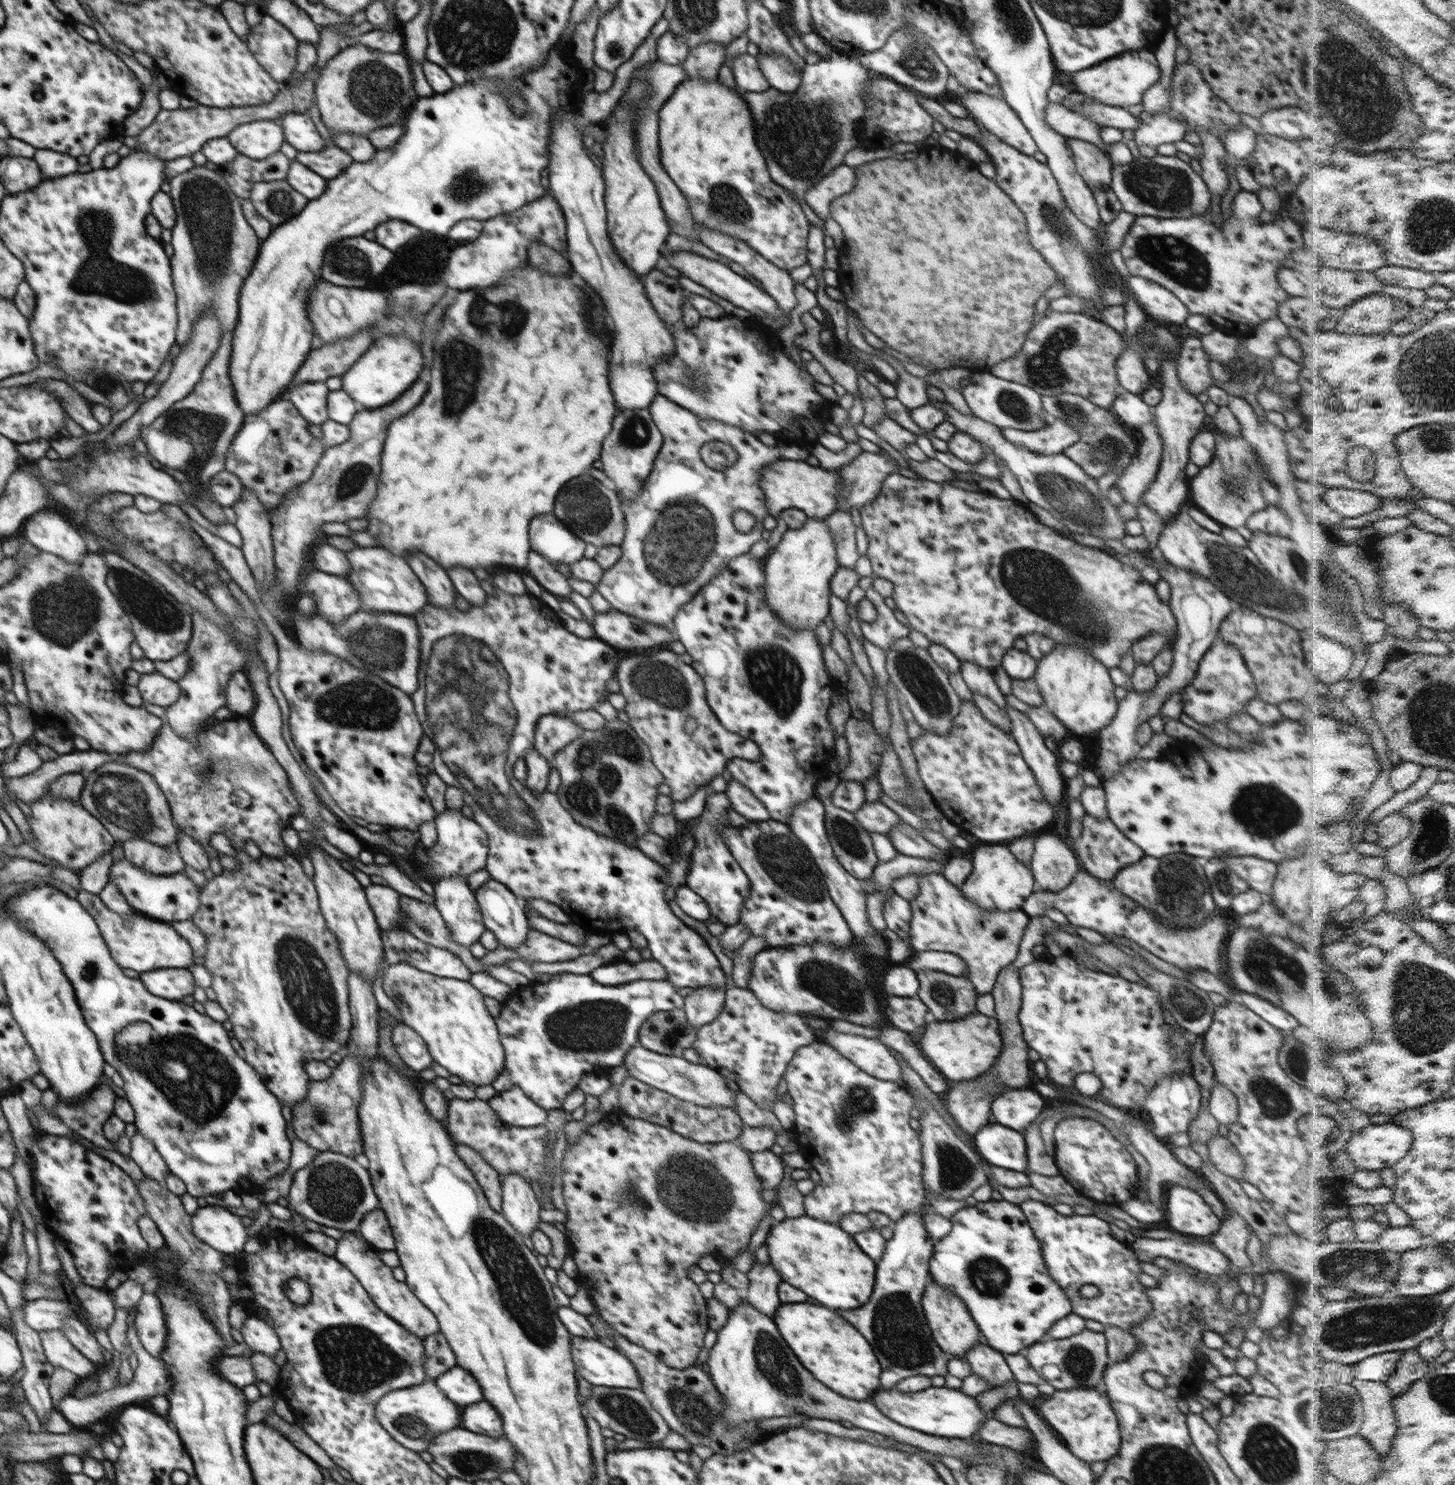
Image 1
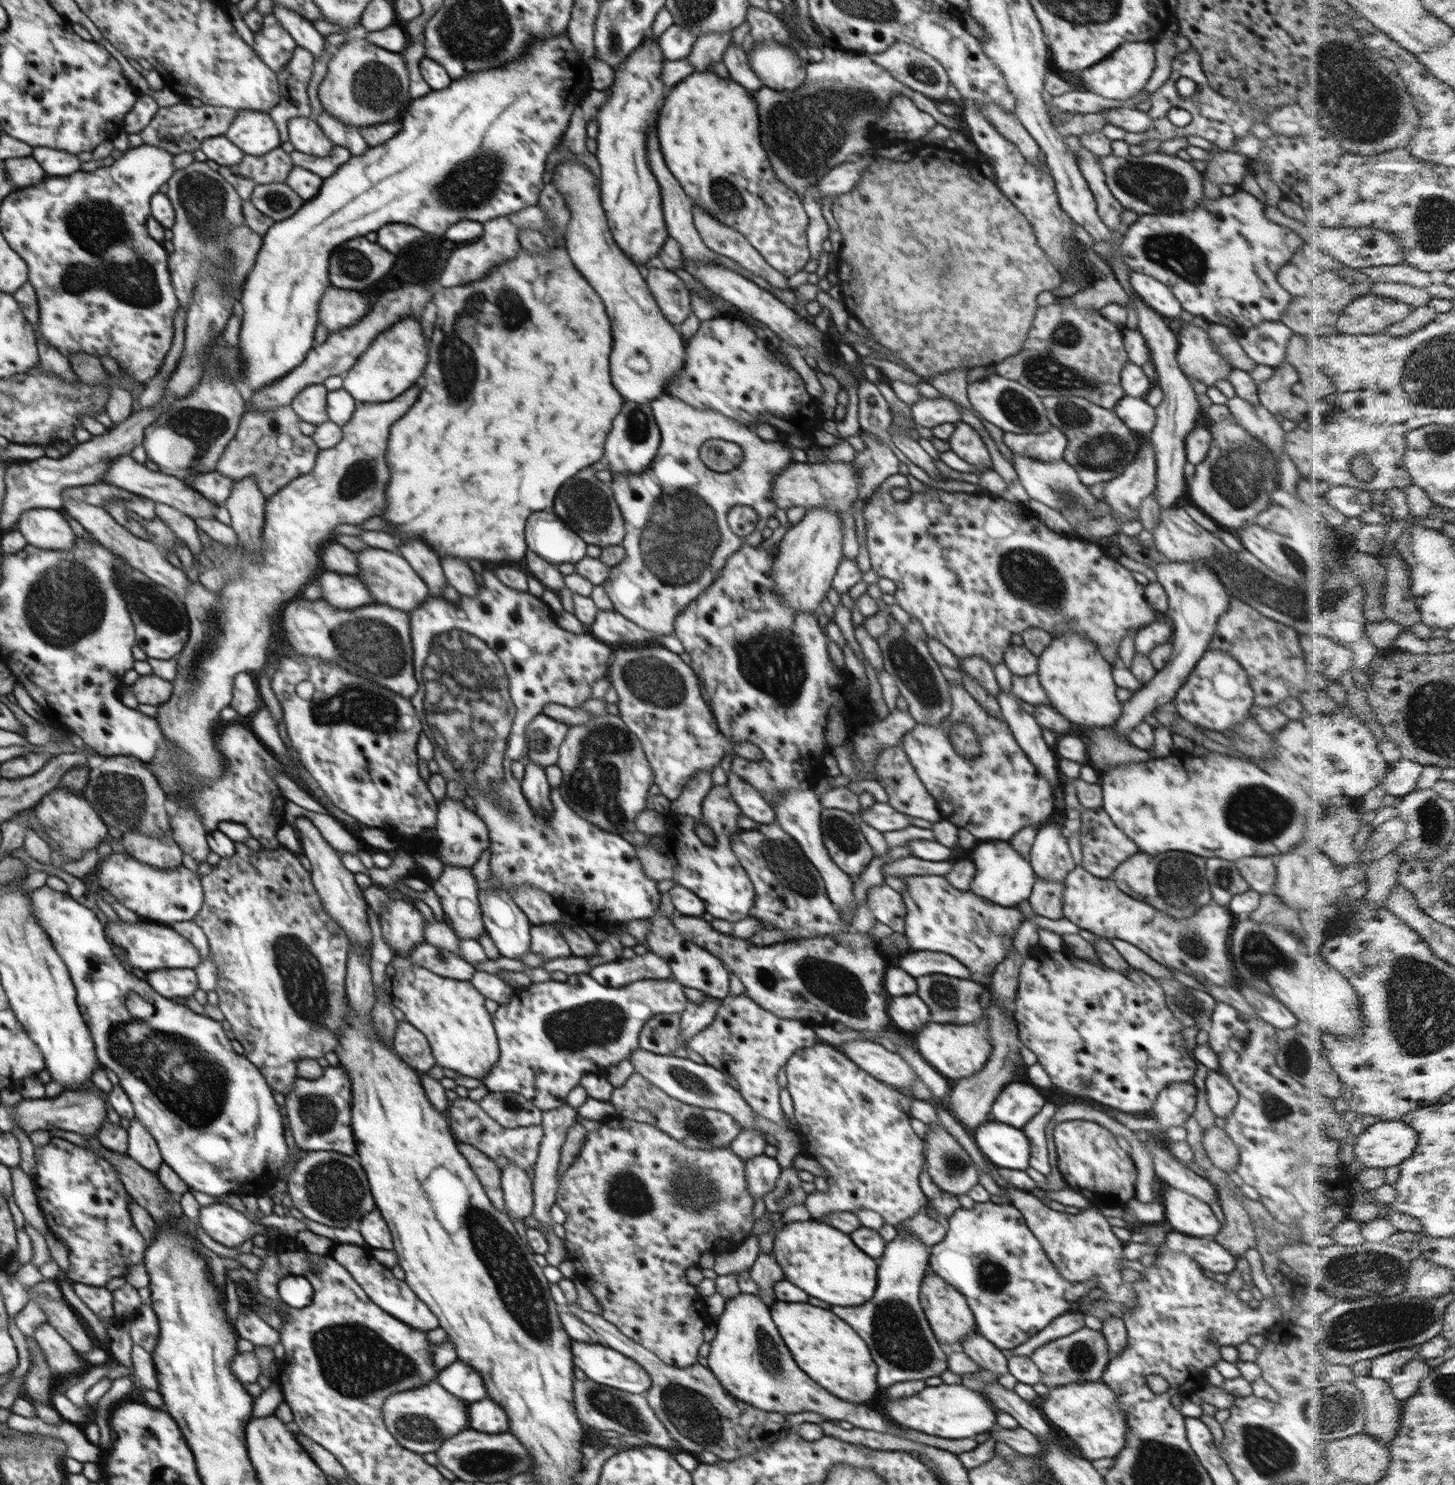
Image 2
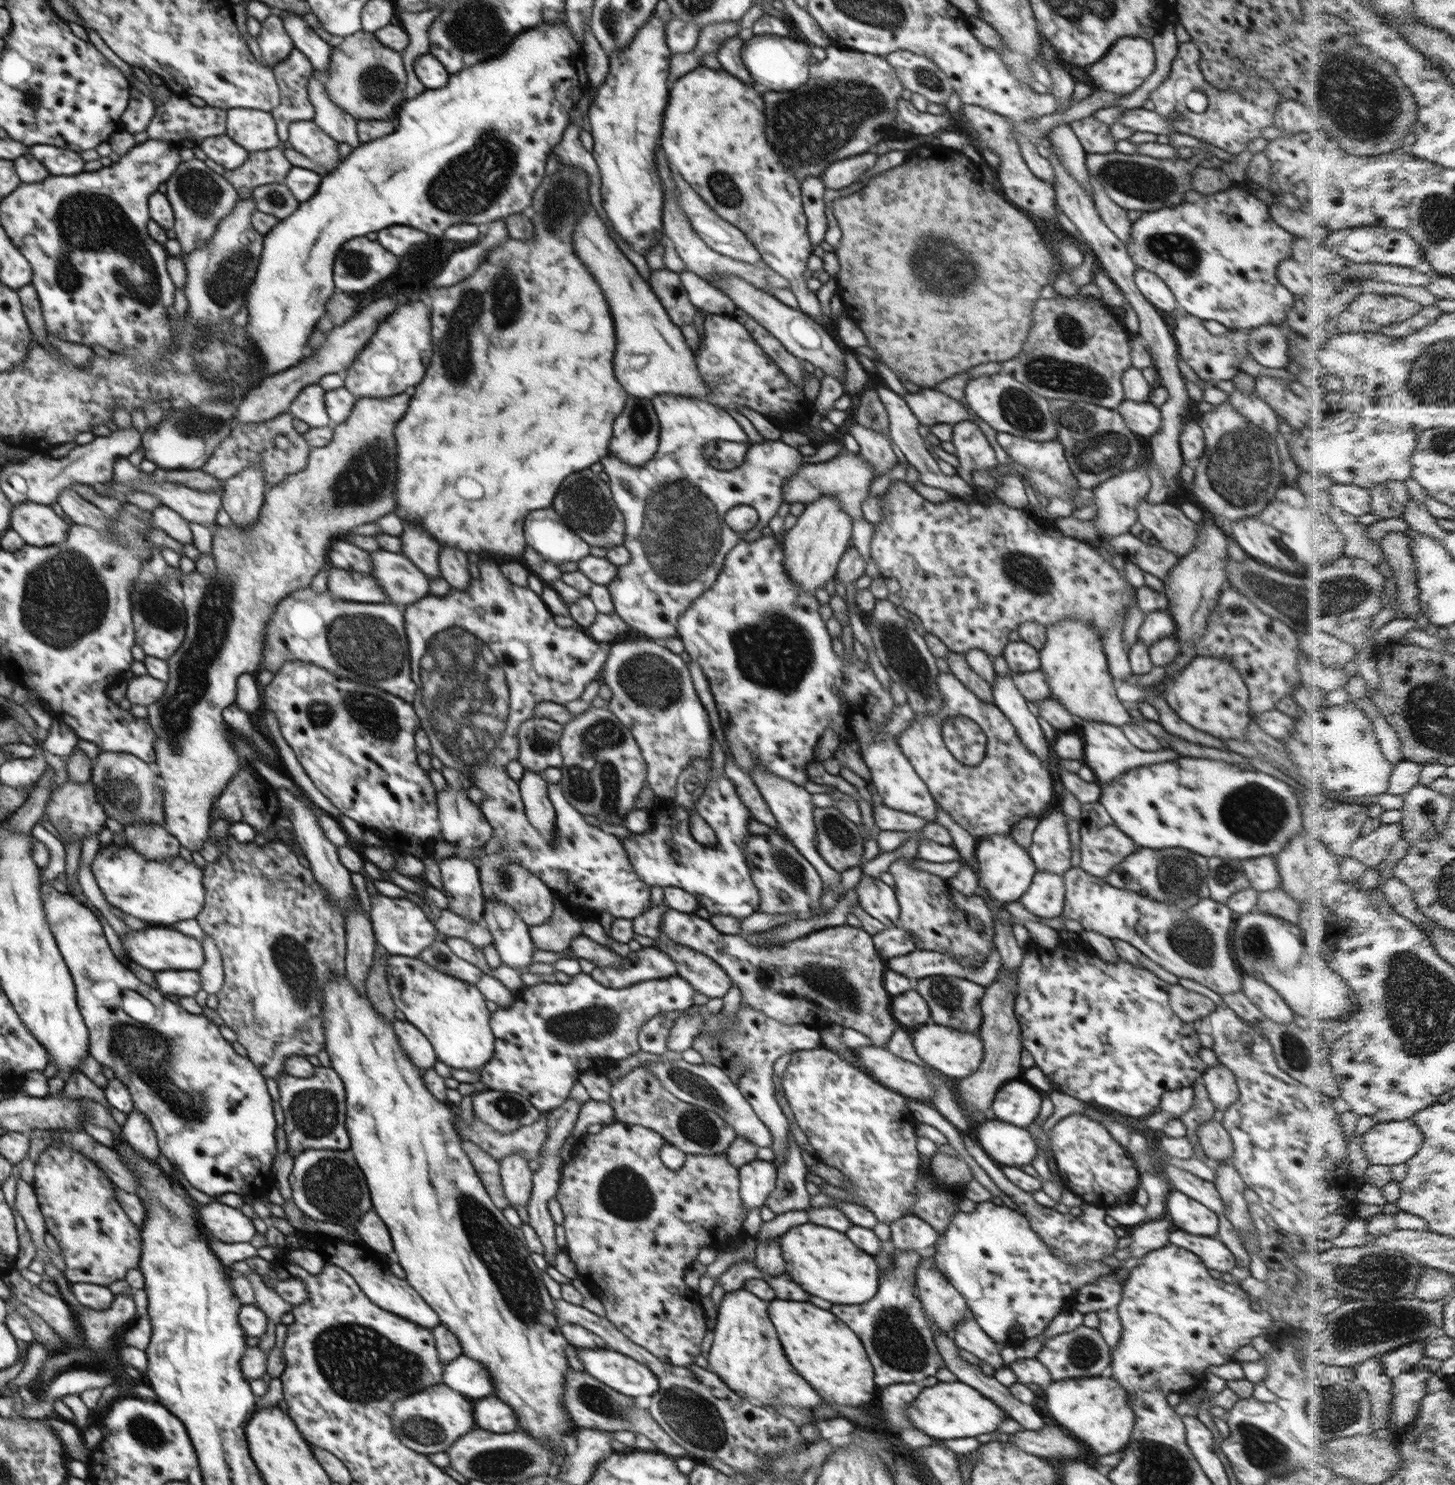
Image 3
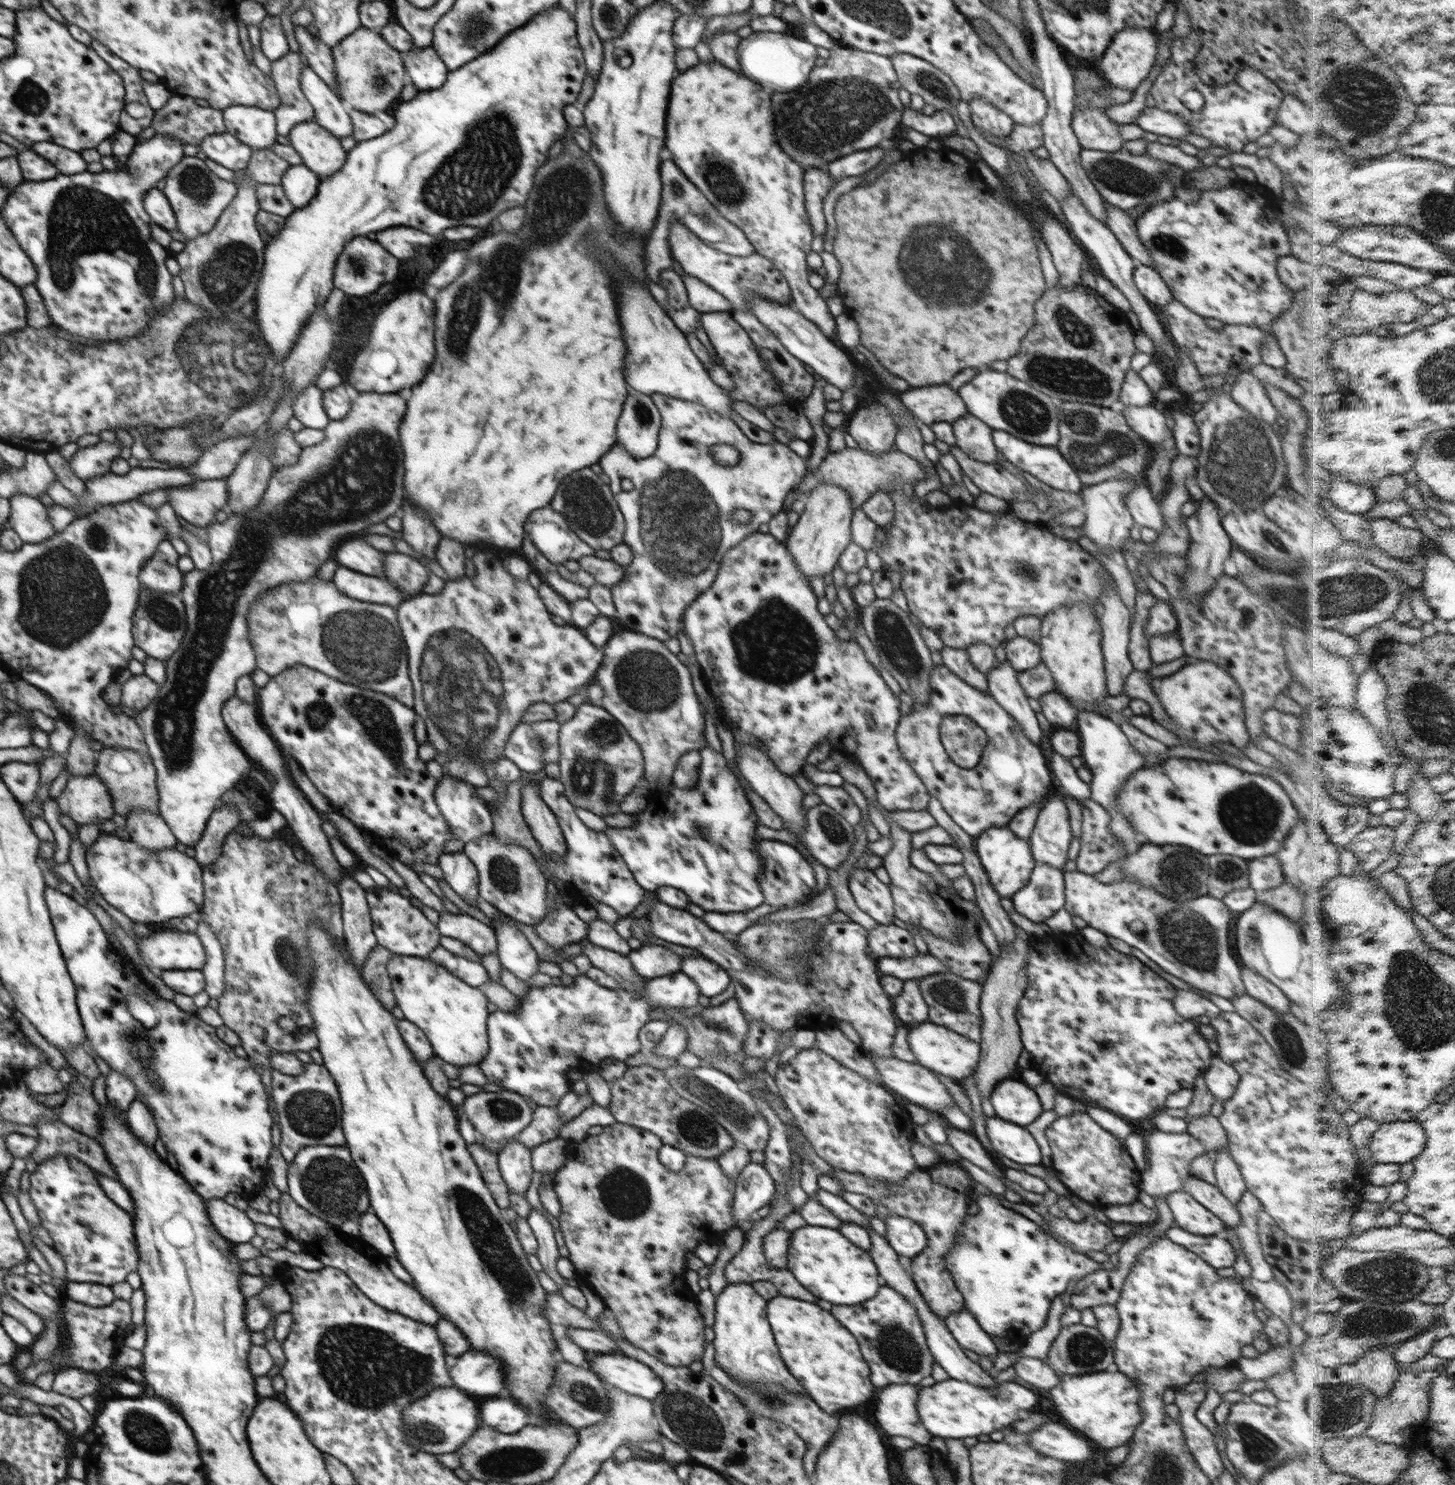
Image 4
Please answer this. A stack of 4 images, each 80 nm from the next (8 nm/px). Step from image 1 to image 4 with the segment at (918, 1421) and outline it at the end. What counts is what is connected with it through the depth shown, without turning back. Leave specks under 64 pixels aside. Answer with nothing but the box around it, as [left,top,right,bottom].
[917,1378,1038,1440]

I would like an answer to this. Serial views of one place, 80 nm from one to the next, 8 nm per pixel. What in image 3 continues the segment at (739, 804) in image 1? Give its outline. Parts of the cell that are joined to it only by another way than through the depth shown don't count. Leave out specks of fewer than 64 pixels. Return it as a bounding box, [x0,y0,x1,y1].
[725,755,778,829]

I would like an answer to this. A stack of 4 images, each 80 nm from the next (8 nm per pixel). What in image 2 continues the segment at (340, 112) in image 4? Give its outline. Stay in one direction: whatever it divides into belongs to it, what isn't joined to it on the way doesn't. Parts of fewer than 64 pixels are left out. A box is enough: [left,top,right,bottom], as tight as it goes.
[317,110,369,156]

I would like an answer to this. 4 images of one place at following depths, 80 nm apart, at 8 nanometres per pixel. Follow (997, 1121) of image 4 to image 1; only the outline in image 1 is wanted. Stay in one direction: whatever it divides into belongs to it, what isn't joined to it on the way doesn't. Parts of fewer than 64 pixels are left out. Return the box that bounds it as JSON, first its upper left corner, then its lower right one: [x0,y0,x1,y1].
[972,1123,1028,1173]

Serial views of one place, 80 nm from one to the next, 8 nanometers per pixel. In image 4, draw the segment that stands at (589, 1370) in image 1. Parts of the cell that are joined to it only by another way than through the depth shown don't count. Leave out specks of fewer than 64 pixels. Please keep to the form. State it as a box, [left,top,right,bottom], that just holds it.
[591,1353,665,1402]

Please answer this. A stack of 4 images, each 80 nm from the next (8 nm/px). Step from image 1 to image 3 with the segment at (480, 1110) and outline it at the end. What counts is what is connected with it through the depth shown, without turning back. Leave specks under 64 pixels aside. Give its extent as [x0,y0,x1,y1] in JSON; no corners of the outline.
[455,1111,547,1162]

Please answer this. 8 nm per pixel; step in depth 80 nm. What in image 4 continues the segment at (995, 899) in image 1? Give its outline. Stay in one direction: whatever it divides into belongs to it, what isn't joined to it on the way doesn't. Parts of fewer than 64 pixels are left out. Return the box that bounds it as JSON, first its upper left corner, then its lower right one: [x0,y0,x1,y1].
[976,826,1037,899]

